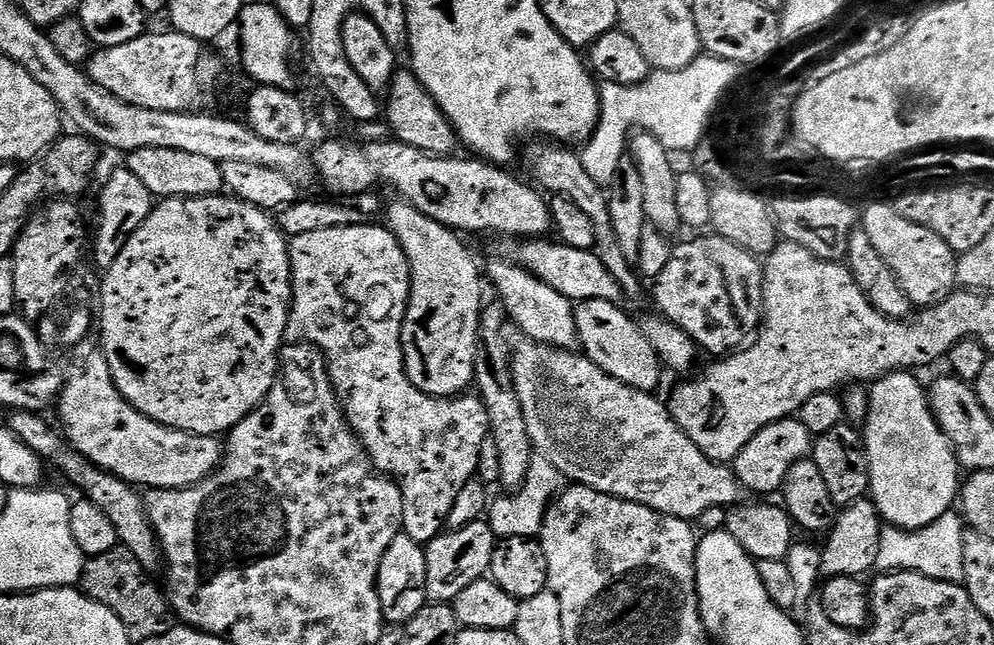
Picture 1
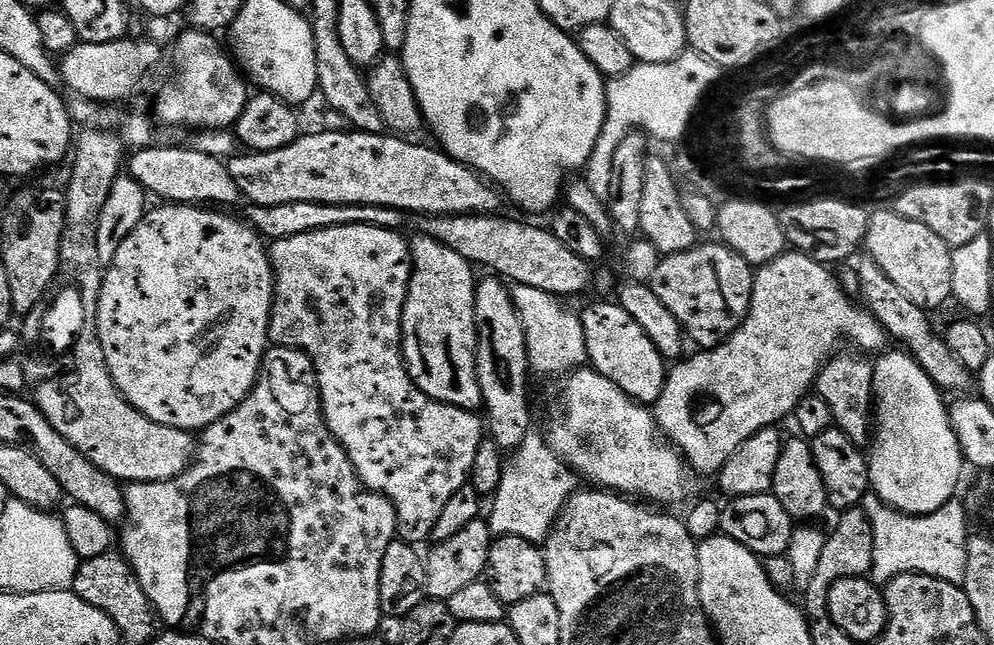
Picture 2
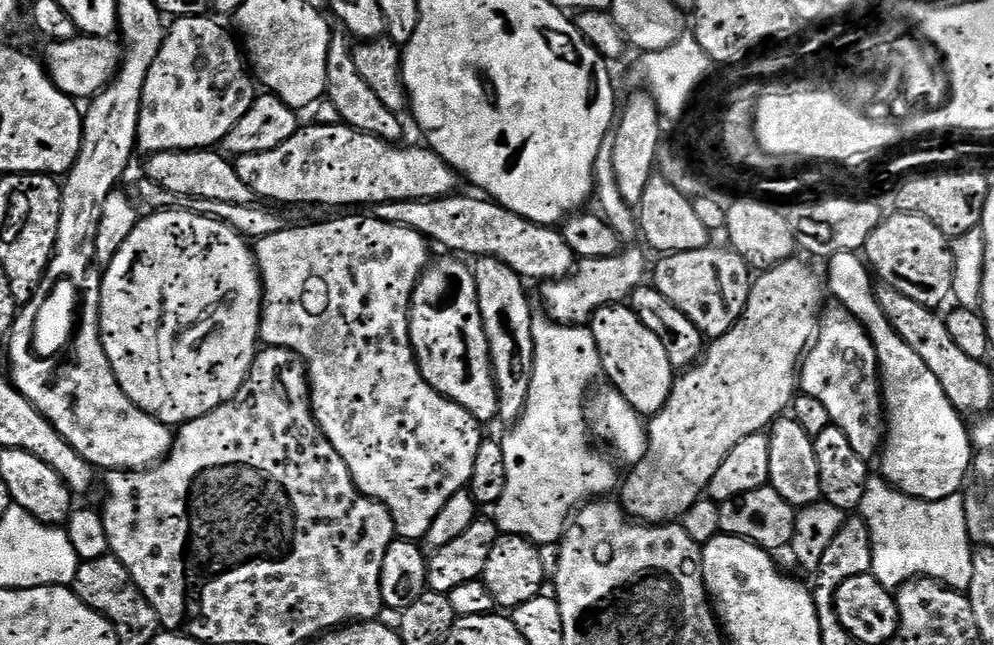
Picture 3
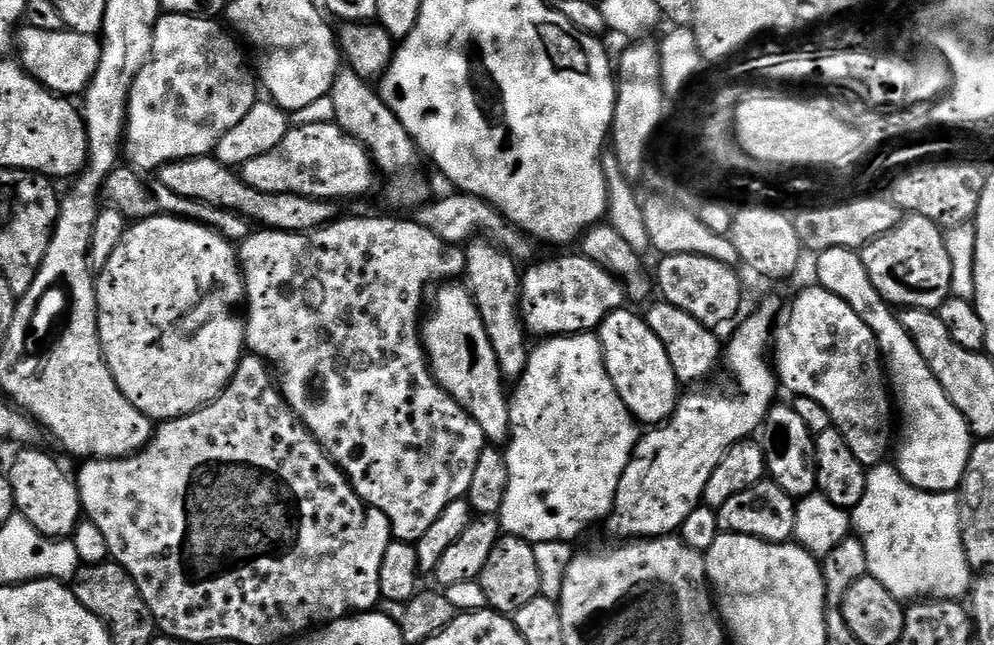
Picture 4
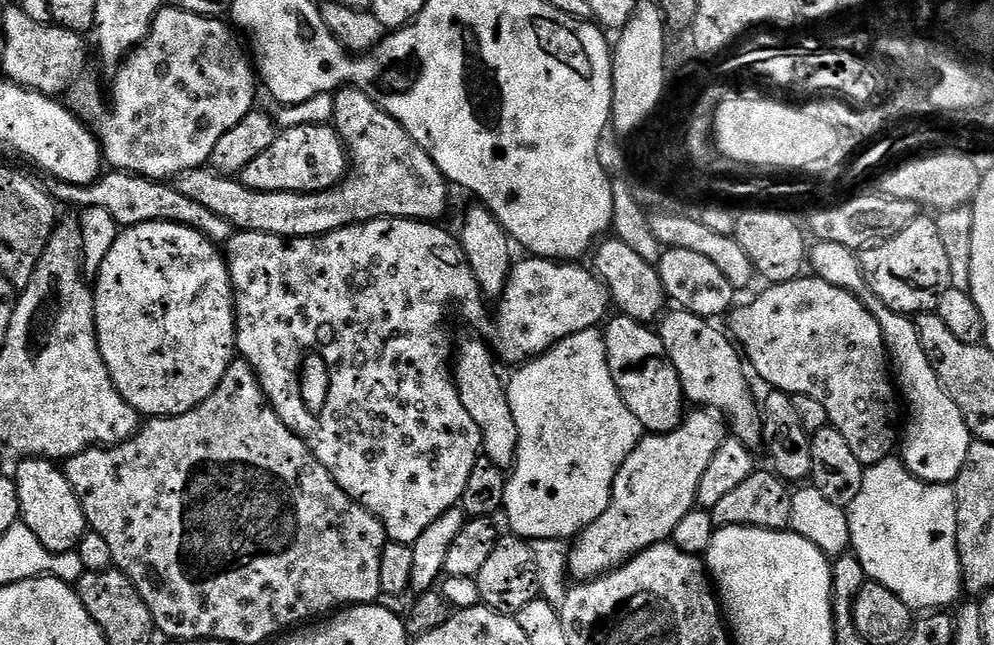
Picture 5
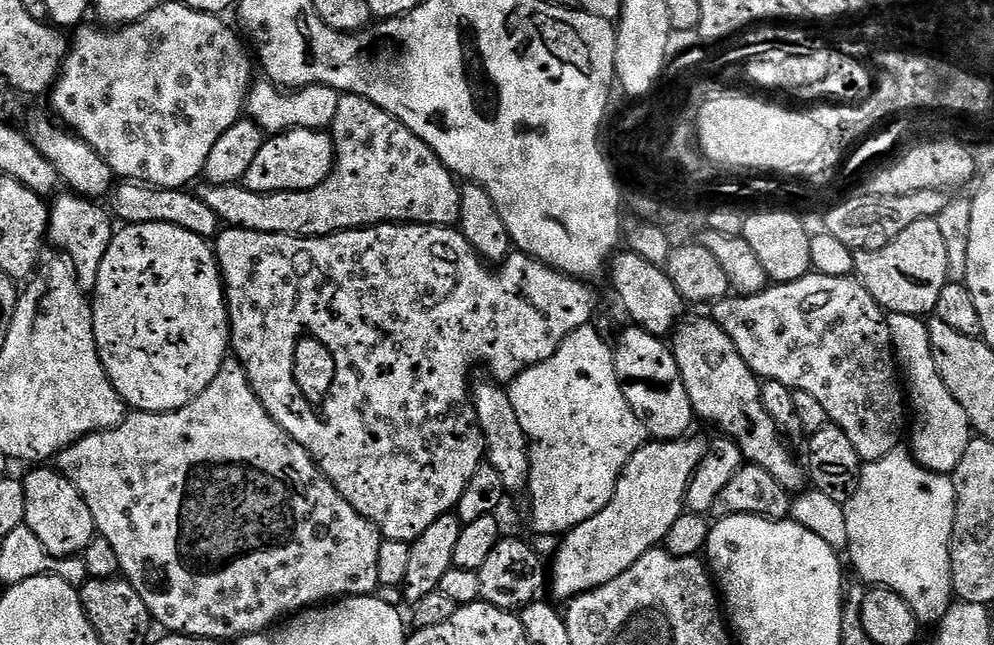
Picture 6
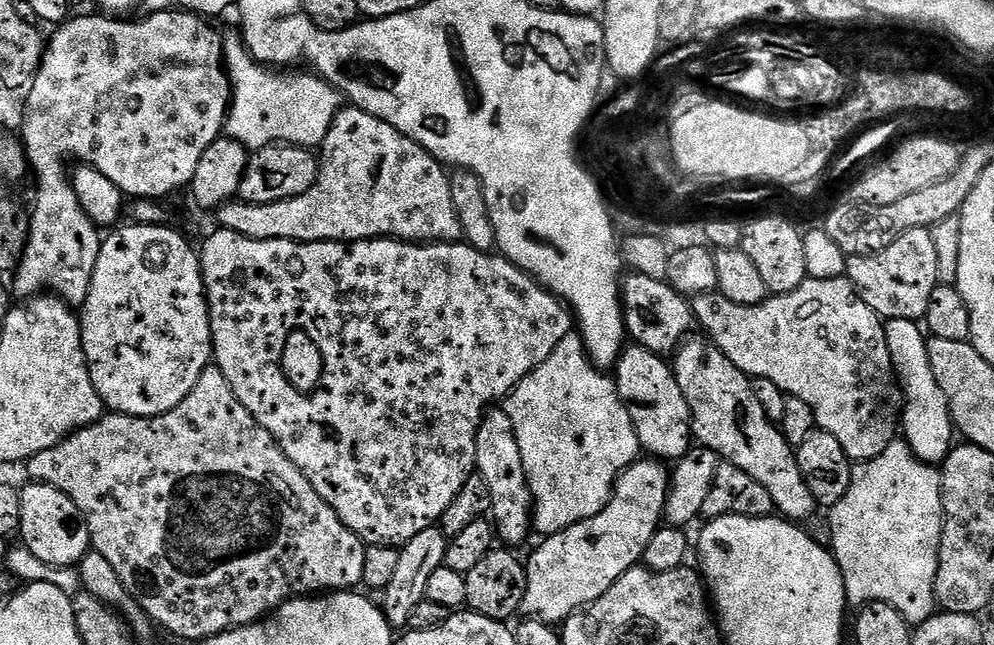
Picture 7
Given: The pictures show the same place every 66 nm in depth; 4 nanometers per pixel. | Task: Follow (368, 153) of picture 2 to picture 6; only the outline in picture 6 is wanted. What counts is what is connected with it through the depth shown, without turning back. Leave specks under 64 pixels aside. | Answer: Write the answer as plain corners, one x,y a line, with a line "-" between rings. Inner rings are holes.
291,128
288,132
272,134
265,139
262,150
254,154
250,170
246,170
242,184
252,192
305,192
318,186
332,172
336,162
336,150
327,131
314,128

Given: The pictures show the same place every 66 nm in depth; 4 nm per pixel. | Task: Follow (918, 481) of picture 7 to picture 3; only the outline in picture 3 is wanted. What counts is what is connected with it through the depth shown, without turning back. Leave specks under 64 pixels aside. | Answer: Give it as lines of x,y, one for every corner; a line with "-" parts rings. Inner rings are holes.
869,475
866,494
862,494
862,502
858,509
859,519
866,522
870,530
872,543
871,575
882,582
882,586
896,590
907,580
927,578
938,580
947,588
955,588
957,592
967,593
970,578
974,578
974,562
972,553
974,545
968,537
966,526
966,506
963,495
957,494
941,500
916,500
892,487
883,475

